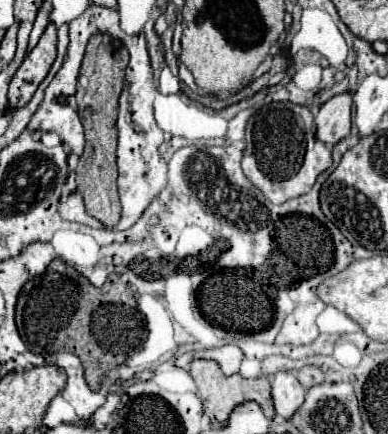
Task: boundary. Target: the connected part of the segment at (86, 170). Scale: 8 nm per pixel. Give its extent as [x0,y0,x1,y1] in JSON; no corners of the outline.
[77,34,129,228]

